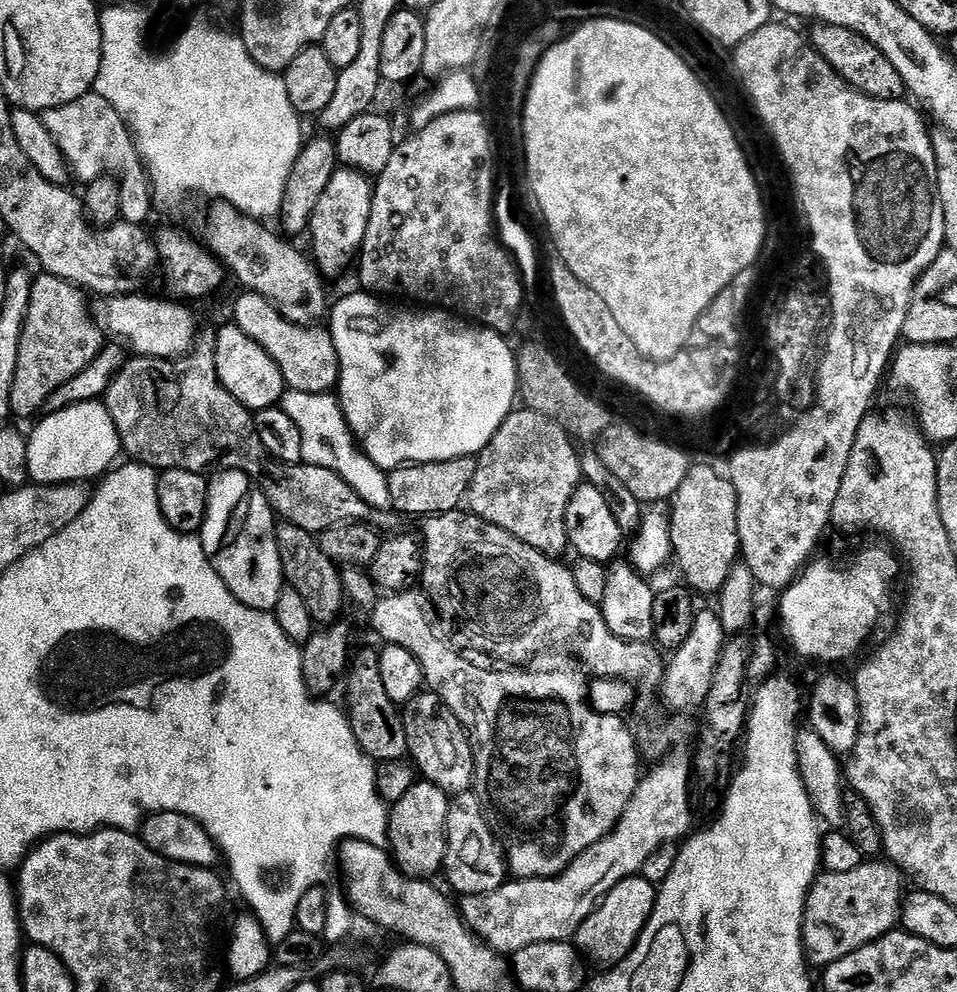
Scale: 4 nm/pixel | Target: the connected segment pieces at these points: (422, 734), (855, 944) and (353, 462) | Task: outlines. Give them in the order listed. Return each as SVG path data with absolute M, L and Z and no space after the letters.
M424 690L416 695L413 700L406 705L406 723L408 725L408 747L410 756L414 761L415 767L420 767L420 772L428 780L433 780L440 788L445 788L448 794L465 791L466 786L471 785L474 780L474 772L471 767L463 768L462 765L456 764L460 760L460 752L456 749L456 736L452 733L454 729L454 717L435 691Z
M865 862L847 874L821 871L812 889L808 891L808 902L804 907L804 951L813 965L827 966L854 954L862 946L882 938L897 927L902 916L902 901L905 899L904 884L900 881L901 869L892 862Z
M288 390L285 391L282 407L286 414L290 414L290 418L294 418L294 426L298 426L302 430L303 463L322 466L326 470L337 472L367 502L369 509L385 508L388 510L392 508L392 503L390 502L390 486L388 485L388 477L385 469L379 468L366 455L363 448L360 447L356 437L352 434L352 427L346 422L344 411L340 408L340 401L335 395L327 392L310 393Z

